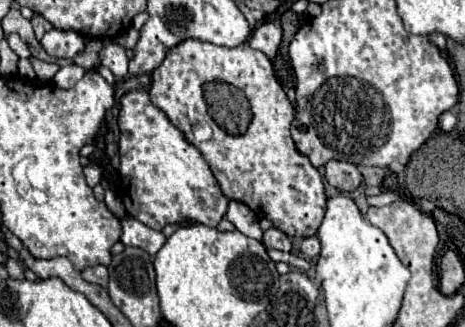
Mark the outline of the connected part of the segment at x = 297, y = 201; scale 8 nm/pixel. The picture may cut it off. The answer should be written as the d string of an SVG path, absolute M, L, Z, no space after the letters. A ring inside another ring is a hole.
M200 39L180 41L166 51L164 61L154 69L148 93L152 103L168 115L170 123L184 131L186 139L200 149L228 199L248 205L258 219L270 219L272 225L288 237L316 235L326 211L322 177L318 169L294 147L290 137L294 107L276 81L270 59L262 51L252 49L248 43L230 49L216 47ZM206 79L226 79L226 83L234 83L234 87L242 87L242 91L246 91L250 111L254 111L254 123L250 123L250 131L246 131L242 139L230 139L226 131L218 131L218 127L210 123L206 103L202 103L202 83L206 83ZM202 119L212 125L214 135L206 143L196 143L192 125Z

